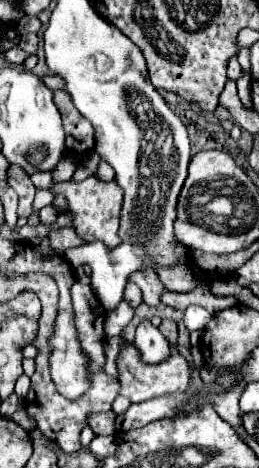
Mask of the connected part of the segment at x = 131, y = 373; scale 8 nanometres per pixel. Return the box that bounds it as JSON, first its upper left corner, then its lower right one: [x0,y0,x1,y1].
[118,344,192,402]

